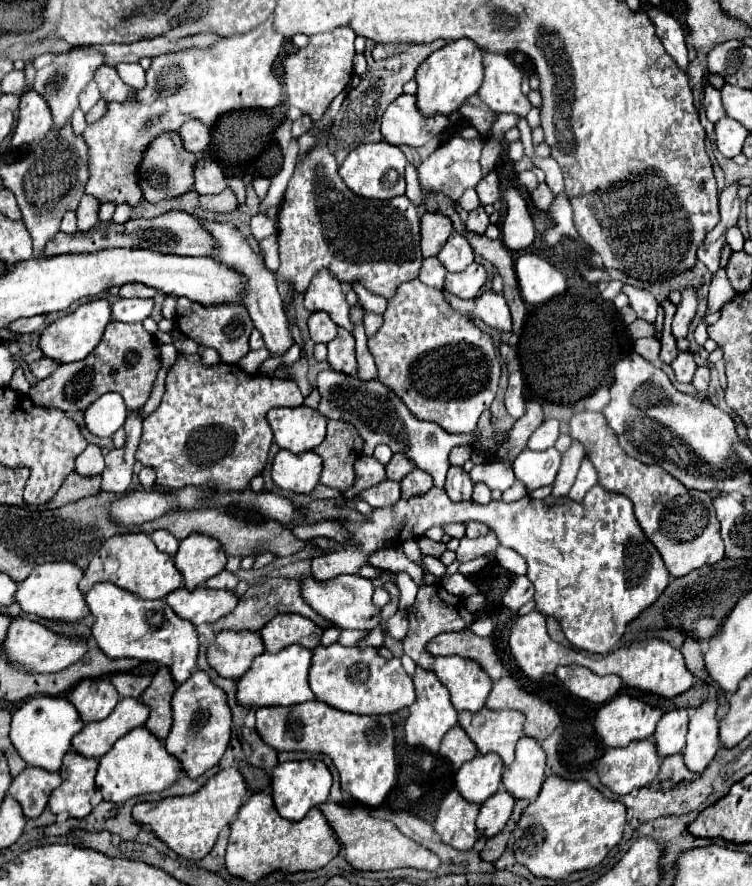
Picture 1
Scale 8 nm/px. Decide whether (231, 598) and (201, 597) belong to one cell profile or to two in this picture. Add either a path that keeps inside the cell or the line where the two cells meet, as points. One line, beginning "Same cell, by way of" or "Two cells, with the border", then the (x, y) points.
Same cell, by way of (217, 602)

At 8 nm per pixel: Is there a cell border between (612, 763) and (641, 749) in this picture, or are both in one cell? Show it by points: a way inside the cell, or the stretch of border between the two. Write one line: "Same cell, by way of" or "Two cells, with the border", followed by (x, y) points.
Same cell, by way of (627, 757)

